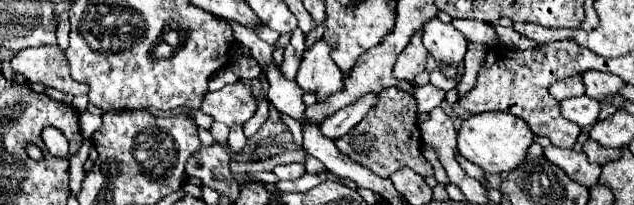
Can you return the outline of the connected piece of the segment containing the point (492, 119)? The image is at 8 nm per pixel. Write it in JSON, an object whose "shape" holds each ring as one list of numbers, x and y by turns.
{"shape":[[503,112,473,114,467,120,463,120,457,132,457,150,469,162,477,164,483,172,491,172,491,174,507,174,519,164,523,164,531,142,533,142,533,132,525,124,525,120]]}

